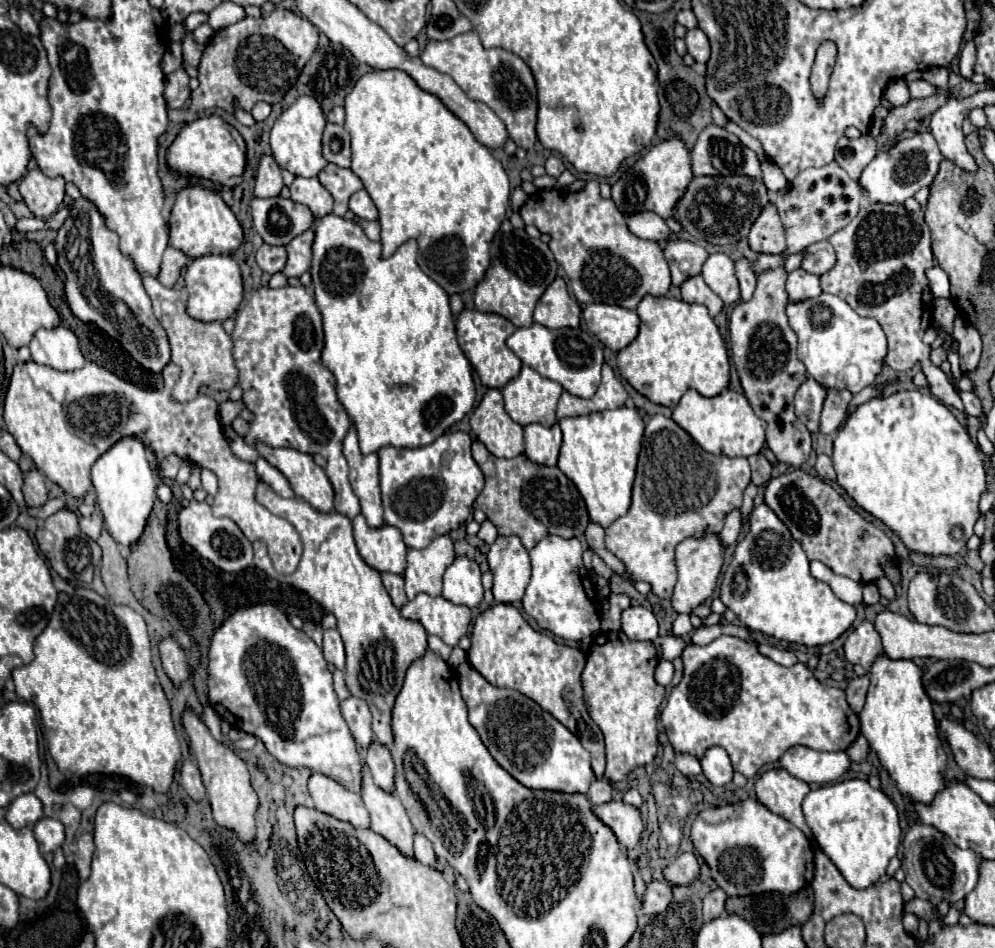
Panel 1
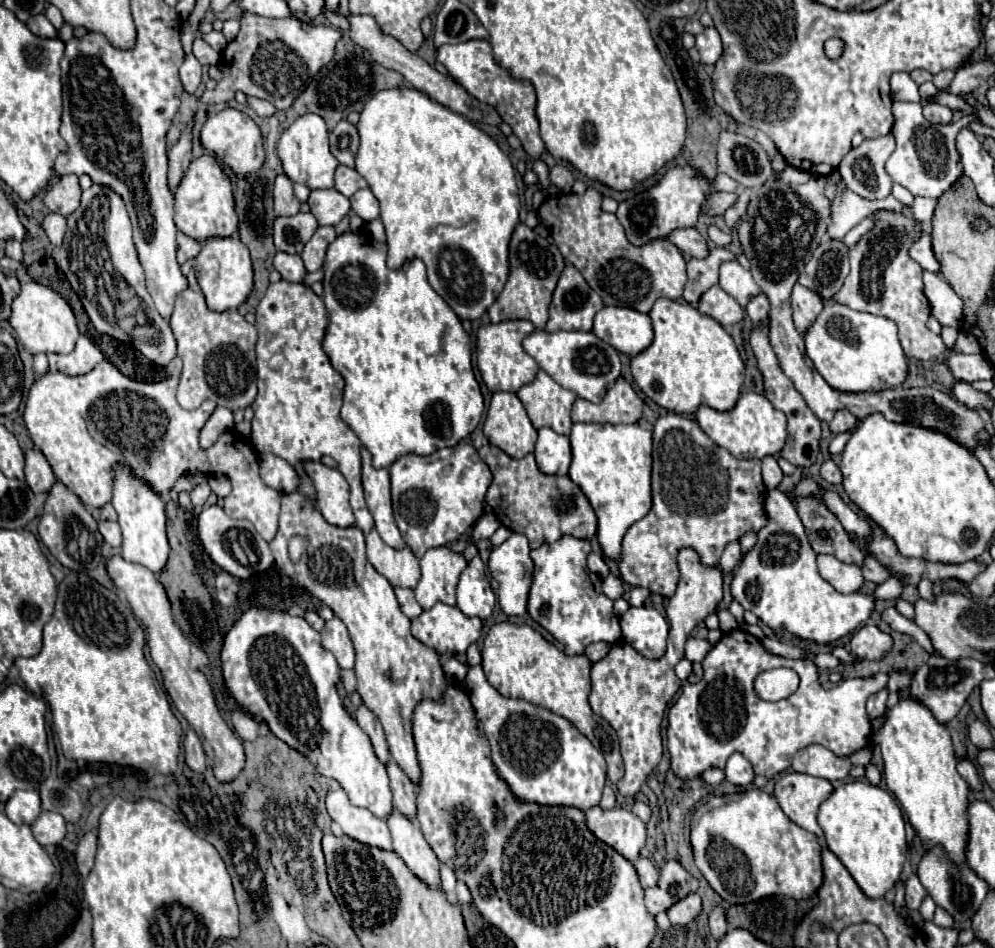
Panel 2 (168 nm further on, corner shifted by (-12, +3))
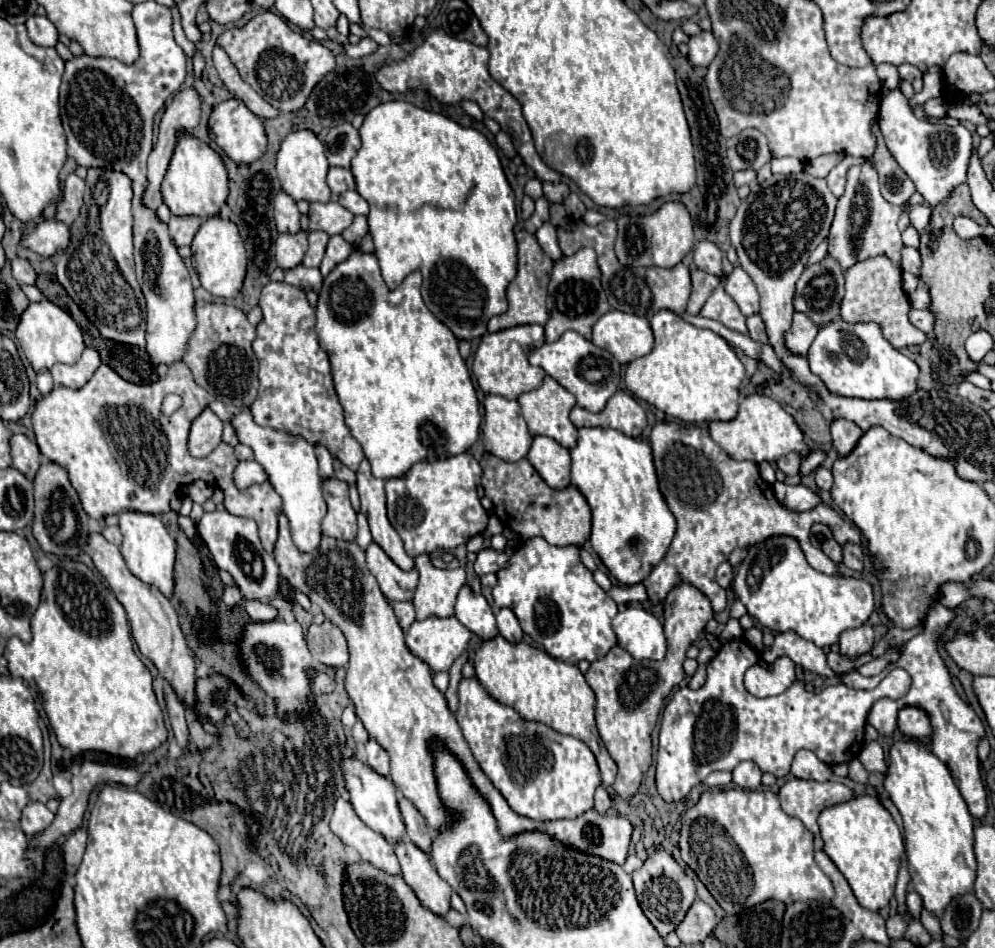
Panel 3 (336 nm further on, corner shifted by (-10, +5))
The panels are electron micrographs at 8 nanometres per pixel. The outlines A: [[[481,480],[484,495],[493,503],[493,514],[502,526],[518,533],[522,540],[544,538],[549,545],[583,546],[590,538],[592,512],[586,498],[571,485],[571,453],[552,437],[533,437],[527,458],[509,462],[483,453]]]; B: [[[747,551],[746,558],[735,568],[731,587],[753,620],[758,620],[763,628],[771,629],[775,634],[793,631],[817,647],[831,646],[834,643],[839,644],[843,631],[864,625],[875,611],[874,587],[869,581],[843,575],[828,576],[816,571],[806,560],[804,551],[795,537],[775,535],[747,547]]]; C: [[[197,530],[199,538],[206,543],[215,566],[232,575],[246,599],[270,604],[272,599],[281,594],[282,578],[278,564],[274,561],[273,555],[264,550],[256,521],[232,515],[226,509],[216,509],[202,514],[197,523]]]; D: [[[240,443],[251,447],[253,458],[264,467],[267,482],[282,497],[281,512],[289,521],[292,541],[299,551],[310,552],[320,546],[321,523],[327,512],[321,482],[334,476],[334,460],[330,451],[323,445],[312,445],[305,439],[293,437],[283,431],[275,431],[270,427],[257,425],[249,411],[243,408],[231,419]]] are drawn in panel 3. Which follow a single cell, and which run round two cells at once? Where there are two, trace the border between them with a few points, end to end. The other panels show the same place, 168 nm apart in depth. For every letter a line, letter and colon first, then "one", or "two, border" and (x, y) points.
A: two, border (527, 458), (539, 476), (553, 488), (561, 488), (567, 484), (570, 485)
B: one
C: one
D: two, border (315, 446), (314, 453), (318, 474), (322, 480)

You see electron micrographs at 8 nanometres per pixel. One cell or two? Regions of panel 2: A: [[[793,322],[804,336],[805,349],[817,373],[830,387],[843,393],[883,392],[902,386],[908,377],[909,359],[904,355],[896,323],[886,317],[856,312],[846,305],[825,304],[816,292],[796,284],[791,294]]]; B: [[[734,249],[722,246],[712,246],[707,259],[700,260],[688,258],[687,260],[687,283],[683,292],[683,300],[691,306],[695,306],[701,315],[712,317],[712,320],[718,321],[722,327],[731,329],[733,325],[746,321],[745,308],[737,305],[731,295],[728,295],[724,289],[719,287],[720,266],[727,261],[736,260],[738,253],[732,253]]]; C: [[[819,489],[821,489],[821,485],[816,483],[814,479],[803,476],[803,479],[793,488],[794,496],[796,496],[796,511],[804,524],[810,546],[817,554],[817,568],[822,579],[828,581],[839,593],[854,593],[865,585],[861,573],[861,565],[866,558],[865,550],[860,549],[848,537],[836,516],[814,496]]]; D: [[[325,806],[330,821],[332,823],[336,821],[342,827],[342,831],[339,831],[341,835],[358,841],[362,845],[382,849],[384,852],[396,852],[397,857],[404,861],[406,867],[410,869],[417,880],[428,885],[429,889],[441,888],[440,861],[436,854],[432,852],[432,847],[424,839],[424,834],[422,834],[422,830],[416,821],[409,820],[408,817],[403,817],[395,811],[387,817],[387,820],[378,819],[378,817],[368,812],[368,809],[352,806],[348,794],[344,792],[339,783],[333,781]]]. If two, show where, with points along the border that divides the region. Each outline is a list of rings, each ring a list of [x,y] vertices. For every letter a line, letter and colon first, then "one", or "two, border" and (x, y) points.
A: two, border (825, 304), (805, 333), (805, 336)
B: two, border (718, 285), (714, 284), (709, 288), (700, 297), (697, 306)
C: two, border (817, 554), (831, 554), (844, 563), (854, 563), (860, 566)
D: two, border (387, 820), (386, 823), (393, 851)

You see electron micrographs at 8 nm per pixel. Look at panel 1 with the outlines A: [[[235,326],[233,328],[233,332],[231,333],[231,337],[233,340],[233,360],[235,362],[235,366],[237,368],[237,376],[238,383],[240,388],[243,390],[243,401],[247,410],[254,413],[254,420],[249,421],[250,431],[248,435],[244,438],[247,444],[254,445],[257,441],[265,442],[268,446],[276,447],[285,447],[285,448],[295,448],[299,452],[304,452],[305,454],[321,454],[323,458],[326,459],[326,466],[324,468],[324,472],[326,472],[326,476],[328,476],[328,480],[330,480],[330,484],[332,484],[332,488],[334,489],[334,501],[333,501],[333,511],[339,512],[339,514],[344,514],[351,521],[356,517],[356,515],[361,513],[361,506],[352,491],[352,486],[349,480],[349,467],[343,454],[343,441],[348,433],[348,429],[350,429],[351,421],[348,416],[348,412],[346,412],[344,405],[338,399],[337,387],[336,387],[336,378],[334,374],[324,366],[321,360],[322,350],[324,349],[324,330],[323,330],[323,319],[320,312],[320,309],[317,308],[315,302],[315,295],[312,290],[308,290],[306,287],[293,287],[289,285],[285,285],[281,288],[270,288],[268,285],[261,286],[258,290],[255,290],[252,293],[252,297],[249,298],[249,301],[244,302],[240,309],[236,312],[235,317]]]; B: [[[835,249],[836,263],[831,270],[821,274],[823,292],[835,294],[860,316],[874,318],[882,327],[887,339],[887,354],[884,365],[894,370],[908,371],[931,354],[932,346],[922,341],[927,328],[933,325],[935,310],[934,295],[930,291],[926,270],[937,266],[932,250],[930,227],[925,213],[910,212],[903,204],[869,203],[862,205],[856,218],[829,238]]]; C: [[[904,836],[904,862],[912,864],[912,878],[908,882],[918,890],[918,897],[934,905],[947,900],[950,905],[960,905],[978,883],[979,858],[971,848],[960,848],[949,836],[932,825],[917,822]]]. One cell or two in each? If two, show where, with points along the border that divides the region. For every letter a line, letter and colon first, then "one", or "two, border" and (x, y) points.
A: one
B: one
C: one

